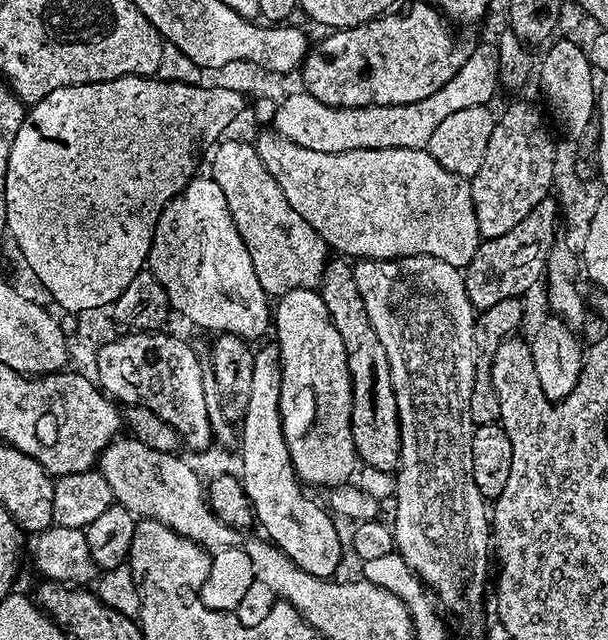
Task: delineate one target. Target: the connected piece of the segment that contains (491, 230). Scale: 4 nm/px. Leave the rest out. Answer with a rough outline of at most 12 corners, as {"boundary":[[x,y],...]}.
{"boundary":[[510,104],[469,181],[479,237],[551,195],[547,117]]}

